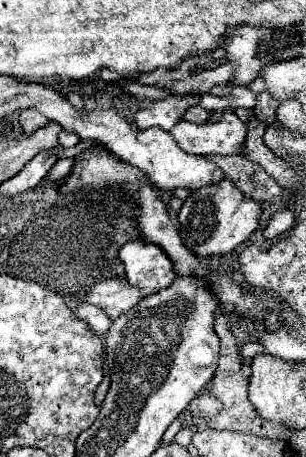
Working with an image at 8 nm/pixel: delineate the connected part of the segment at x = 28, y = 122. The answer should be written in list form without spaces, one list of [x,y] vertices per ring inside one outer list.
[[[29,109],[29,111],[23,111],[23,113],[19,115],[19,123],[21,123],[21,129],[25,131],[25,135],[31,135],[31,133],[35,133],[39,127],[43,127],[43,125],[47,123],[47,119],[45,119],[39,111]]]

